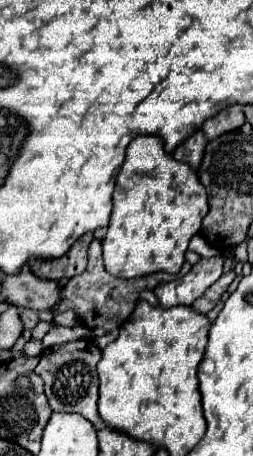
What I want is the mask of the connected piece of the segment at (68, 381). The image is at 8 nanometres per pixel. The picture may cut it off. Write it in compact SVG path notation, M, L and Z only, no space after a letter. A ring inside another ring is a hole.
M87 339L71 341L65 345L55 345L49 347L47 351L41 353L37 373L45 381L45 395L49 399L49 405L53 411L67 411L67 413L79 413L85 415L97 429L105 427L99 411L97 411L97 389L99 389L99 379L95 373L95 365L101 359L99 347L95 347Z

